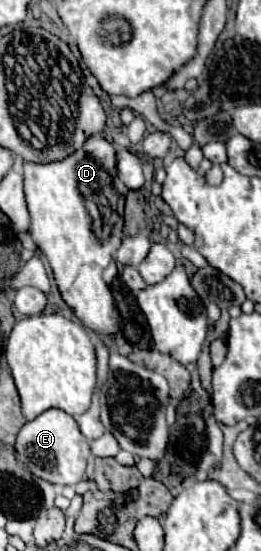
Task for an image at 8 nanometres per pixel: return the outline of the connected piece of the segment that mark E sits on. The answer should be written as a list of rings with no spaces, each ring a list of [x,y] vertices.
[[[50,408],[22,426],[16,438],[16,452],[34,476],[64,486],[74,486],[84,478],[86,460],[90,456],[88,442],[82,436],[76,420],[58,408]]]

